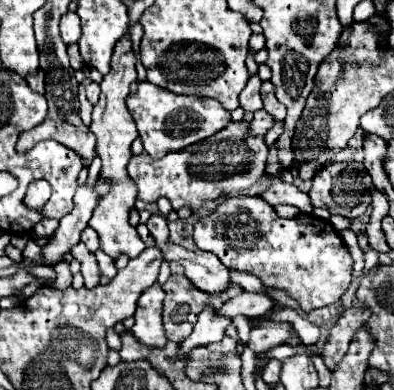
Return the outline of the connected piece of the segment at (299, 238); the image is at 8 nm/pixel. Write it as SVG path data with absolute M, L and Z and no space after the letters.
M260 197L222 201L214 213L194 223L192 237L198 249L214 253L228 269L252 273L264 287L286 291L298 301L302 313L340 301L352 281L352 257L332 223L306 213L294 219L278 217L274 207Z

